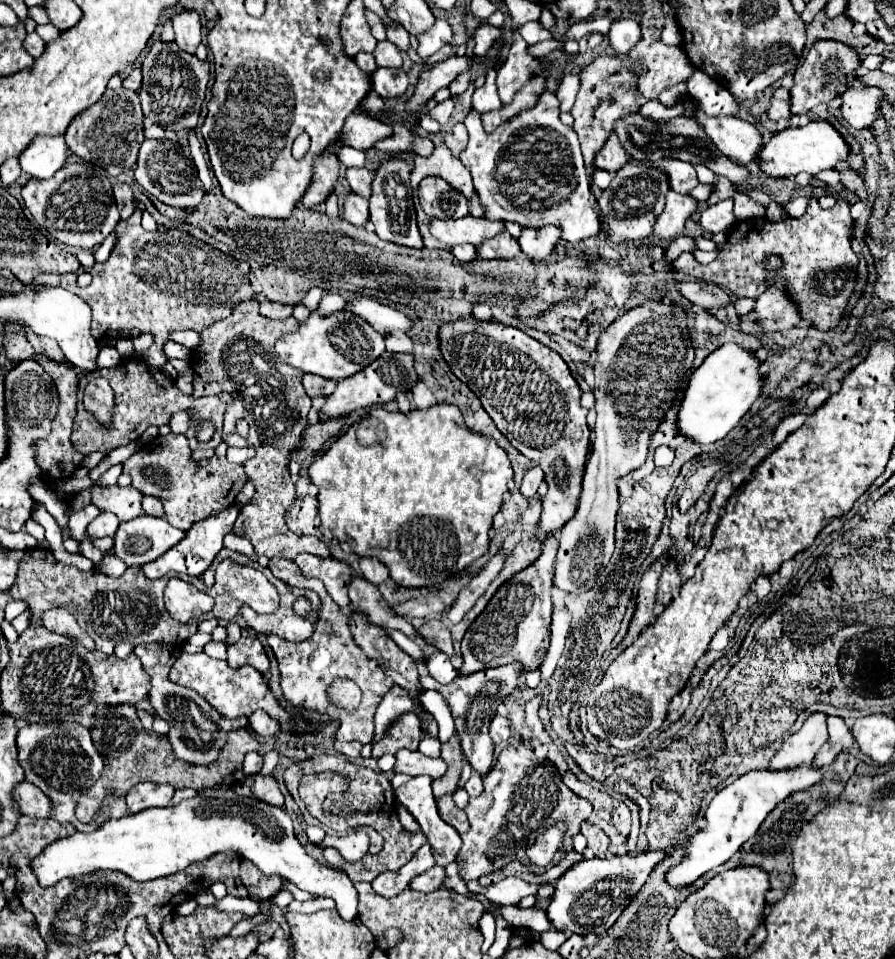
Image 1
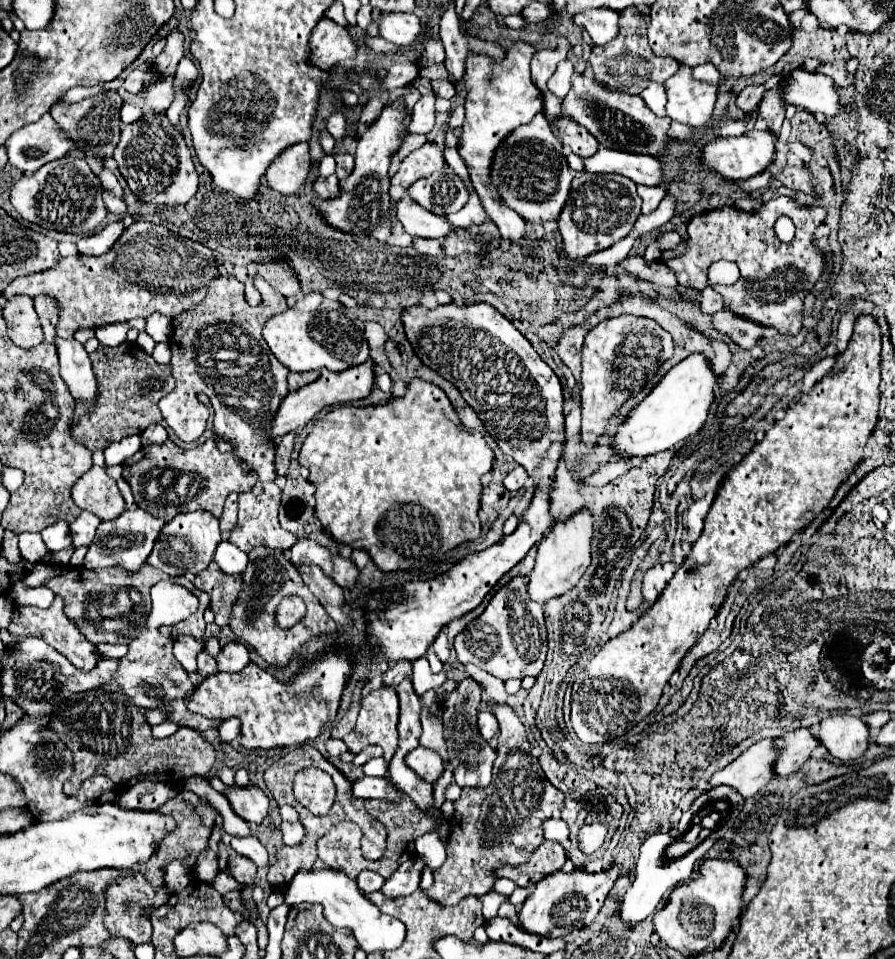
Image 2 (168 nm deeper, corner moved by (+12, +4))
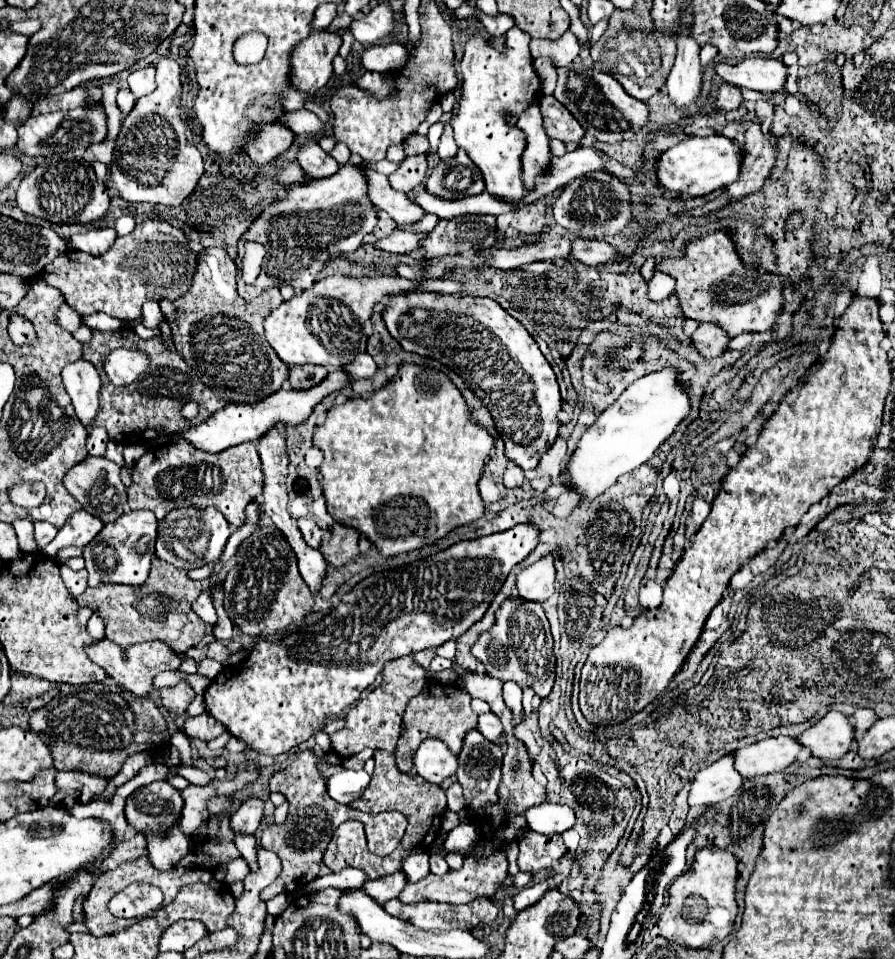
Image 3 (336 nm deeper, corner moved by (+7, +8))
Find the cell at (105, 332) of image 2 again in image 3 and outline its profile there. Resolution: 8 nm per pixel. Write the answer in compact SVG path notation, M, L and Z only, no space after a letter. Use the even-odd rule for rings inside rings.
M94 313L94 315L88 315L84 317L84 325L96 329L96 331L118 331L124 327L124 323L116 317L110 317L106 313Z

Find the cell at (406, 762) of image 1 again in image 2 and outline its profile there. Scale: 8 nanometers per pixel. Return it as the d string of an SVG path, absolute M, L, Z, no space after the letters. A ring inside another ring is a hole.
M417 747L407 755L407 765L427 783L435 783L441 773L445 771L445 763L441 761L441 757L427 749L427 747Z

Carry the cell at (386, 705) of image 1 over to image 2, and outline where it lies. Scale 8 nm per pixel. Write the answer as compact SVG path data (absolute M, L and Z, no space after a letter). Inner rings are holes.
M397 661L397 663L391 663L389 669L383 673L383 683L395 687L407 677L411 677L411 661Z

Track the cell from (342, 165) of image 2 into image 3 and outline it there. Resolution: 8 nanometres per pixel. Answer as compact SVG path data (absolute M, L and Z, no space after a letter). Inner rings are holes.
M336 143L336 147L334 147L334 151L330 153L340 165L346 165L348 163L348 159L350 159L350 149L344 145L344 143Z

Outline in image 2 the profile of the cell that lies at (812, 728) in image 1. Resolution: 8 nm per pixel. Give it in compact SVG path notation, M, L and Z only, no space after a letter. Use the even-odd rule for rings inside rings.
M763 739L763 741L757 741L755 745L751 745L733 763L715 771L705 789L709 791L713 787L727 785L743 797L753 797L775 775L771 771L771 765L773 765L777 753L775 753L775 749L771 749L773 747L771 743L773 743L773 739Z

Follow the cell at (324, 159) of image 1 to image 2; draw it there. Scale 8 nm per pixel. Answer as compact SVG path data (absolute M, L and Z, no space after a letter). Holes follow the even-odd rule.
M299 143L283 149L279 157L267 167L267 185L279 193L293 195L297 193L311 169L311 155L309 155L309 145Z

